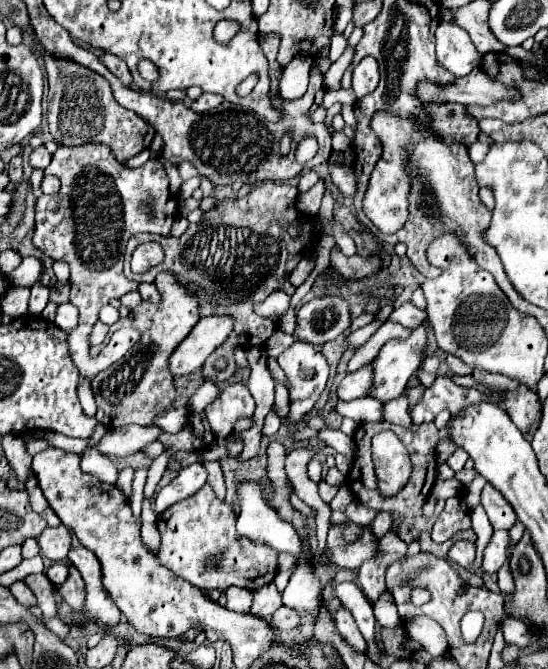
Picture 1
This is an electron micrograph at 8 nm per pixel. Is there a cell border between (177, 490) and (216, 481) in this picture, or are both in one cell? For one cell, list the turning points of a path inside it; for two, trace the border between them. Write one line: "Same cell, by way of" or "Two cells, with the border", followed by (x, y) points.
Two cells, with the border (202, 462), (208, 474), (206, 483)

